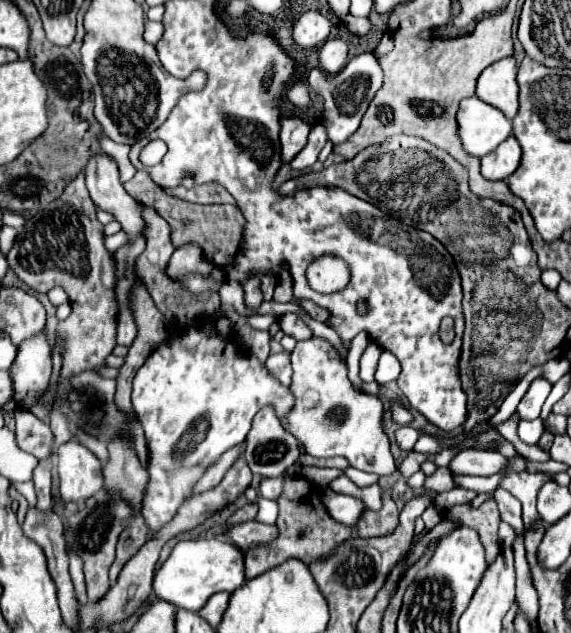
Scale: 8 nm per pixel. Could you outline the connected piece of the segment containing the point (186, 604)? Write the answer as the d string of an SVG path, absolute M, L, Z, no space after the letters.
M194 539L180 541L170 557L156 569L154 575L154 595L160 601L172 603L174 607L186 611L200 611L210 595L218 591L232 593L244 583L244 555L230 543L218 539Z

